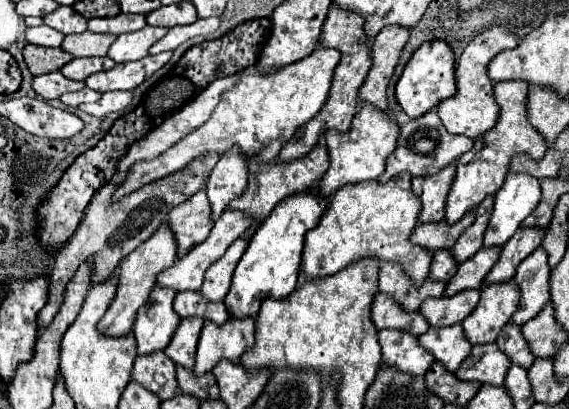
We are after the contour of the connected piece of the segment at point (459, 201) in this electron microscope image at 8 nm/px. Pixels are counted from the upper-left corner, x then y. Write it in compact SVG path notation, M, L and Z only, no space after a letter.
M509 80L509 84L495 84L495 102L499 104L499 120L497 124L481 134L475 142L475 146L469 150L469 154L461 156L457 162L455 180L451 184L451 190L447 194L445 204L445 222L455 224L459 222L467 212L477 208L487 196L493 196L507 176L509 162L515 154L527 154L533 160L541 160L545 154L545 140L533 132L533 126L529 120L525 120L525 96L529 86L521 84L519 80Z

